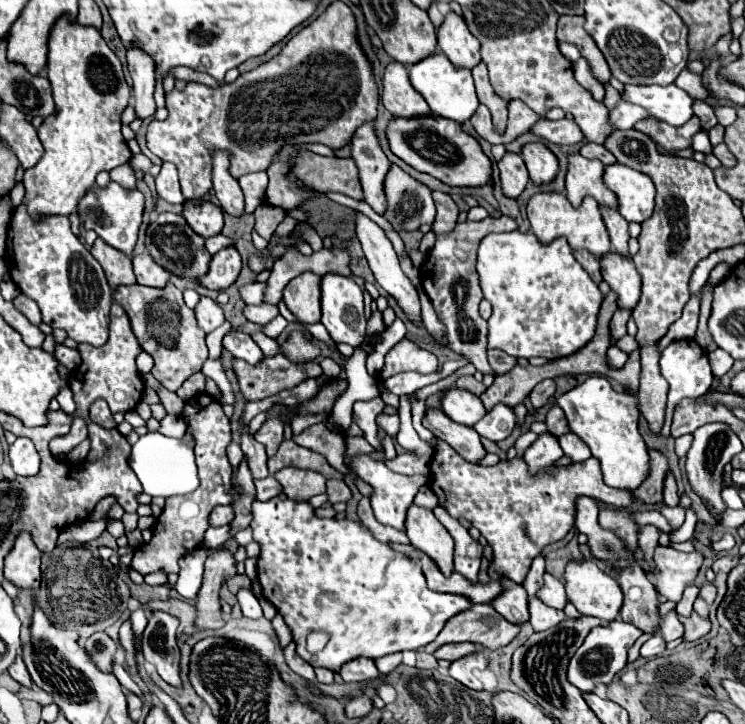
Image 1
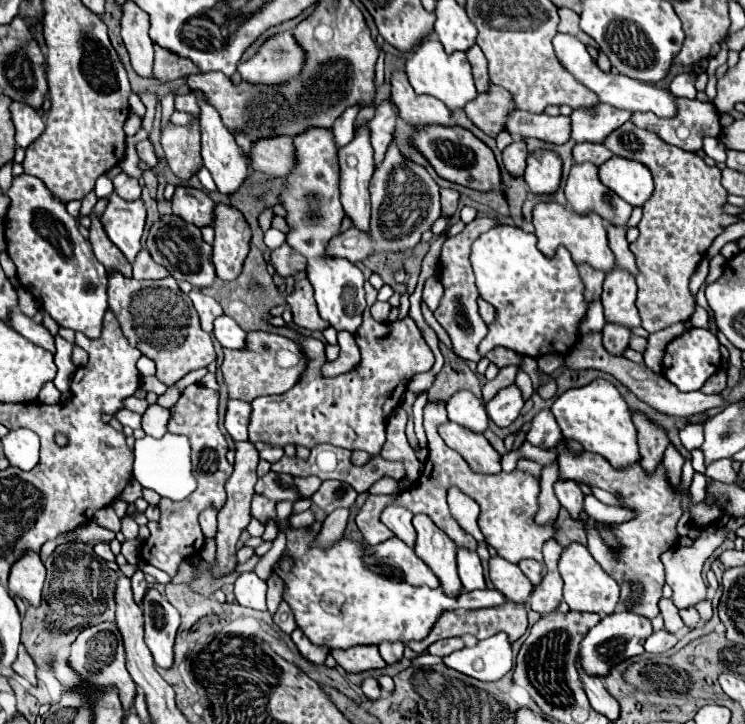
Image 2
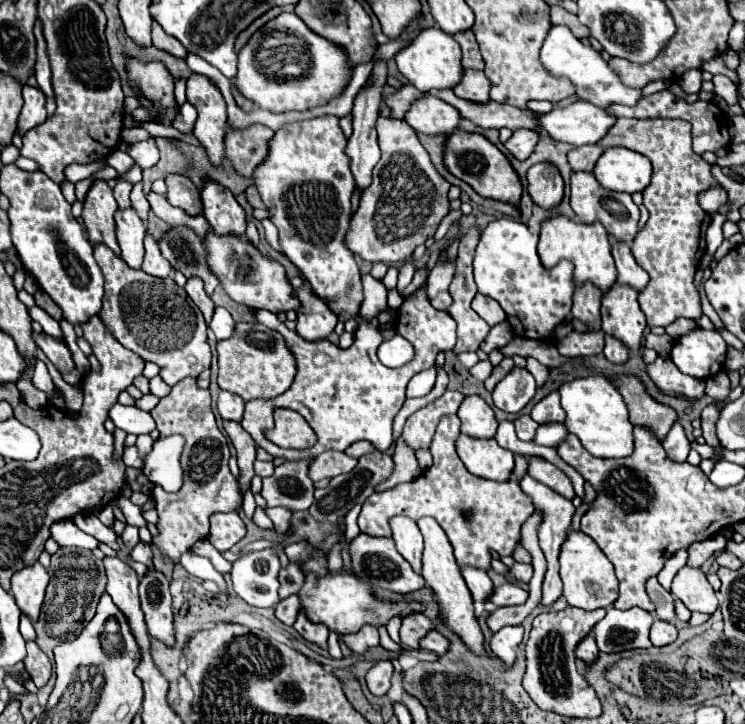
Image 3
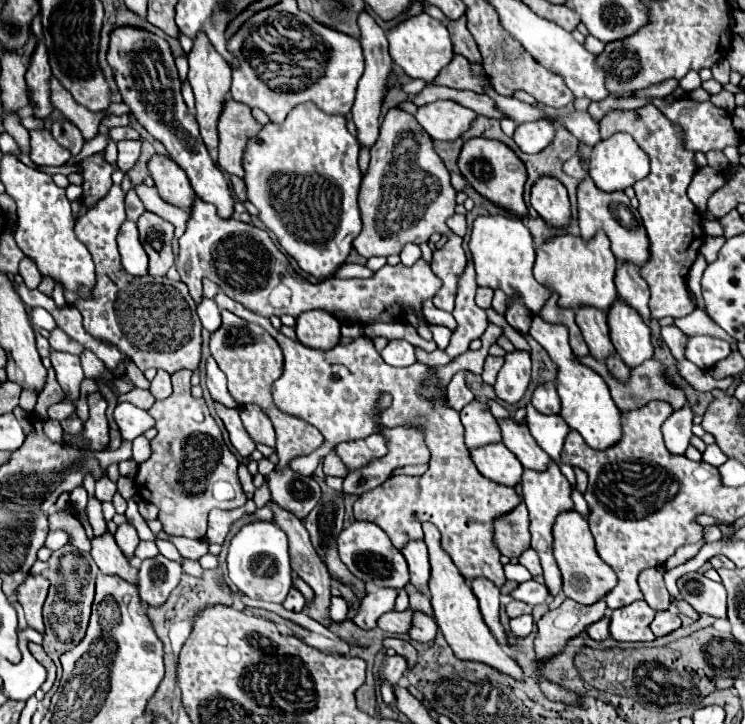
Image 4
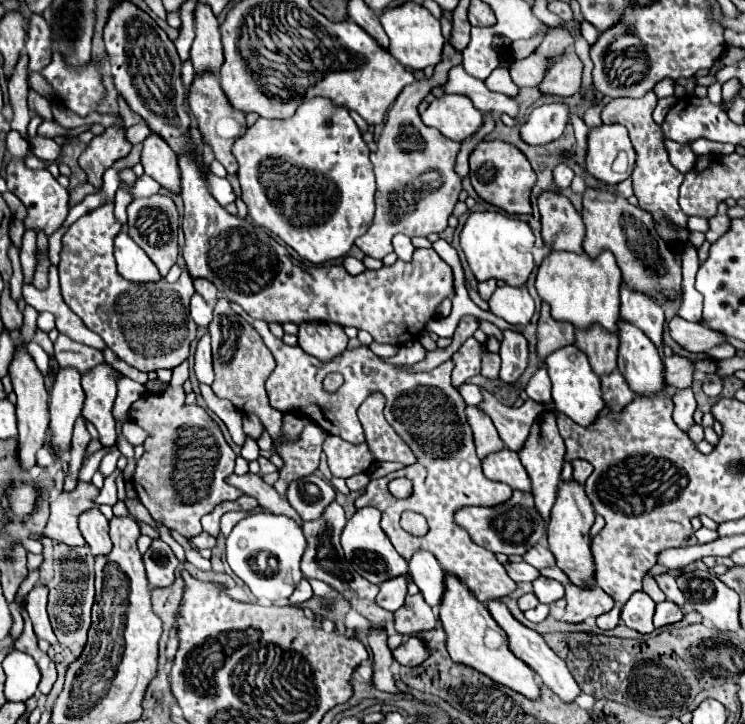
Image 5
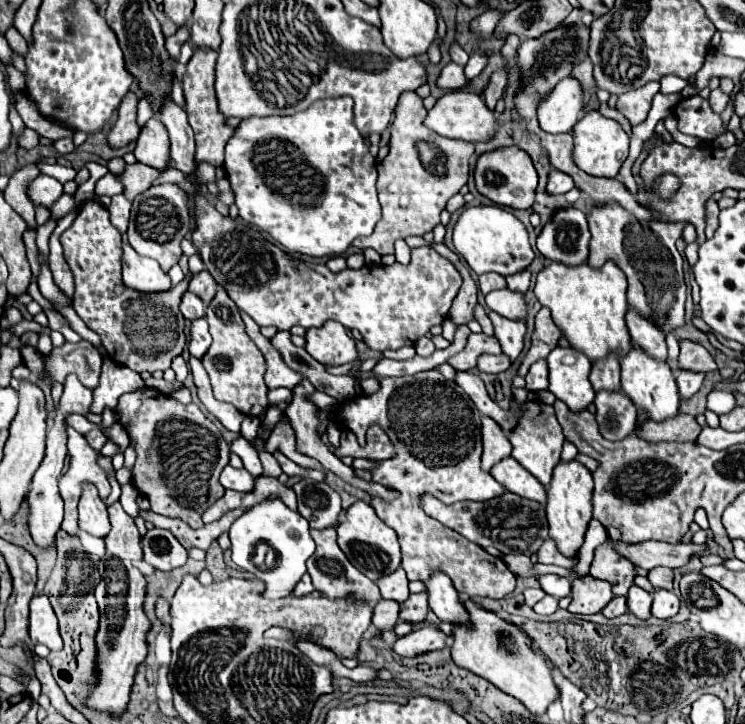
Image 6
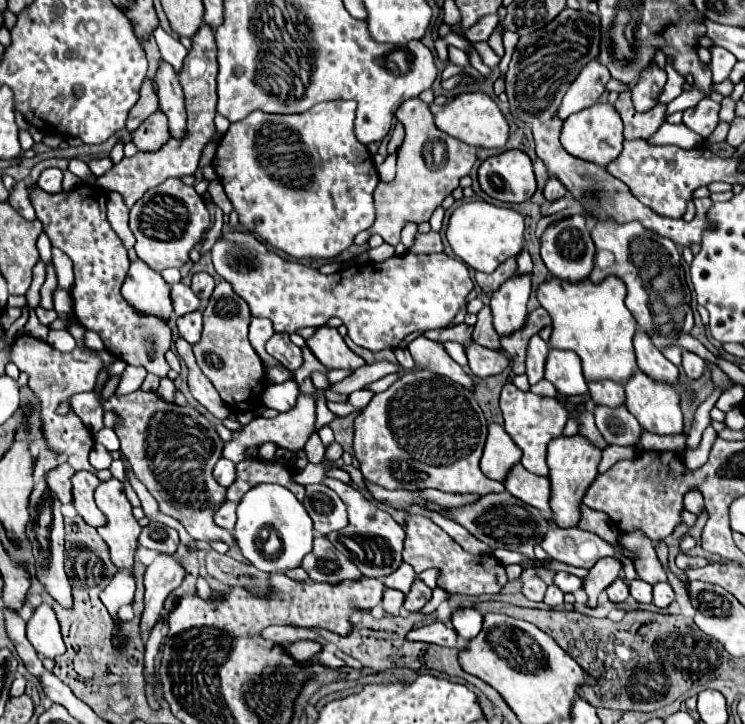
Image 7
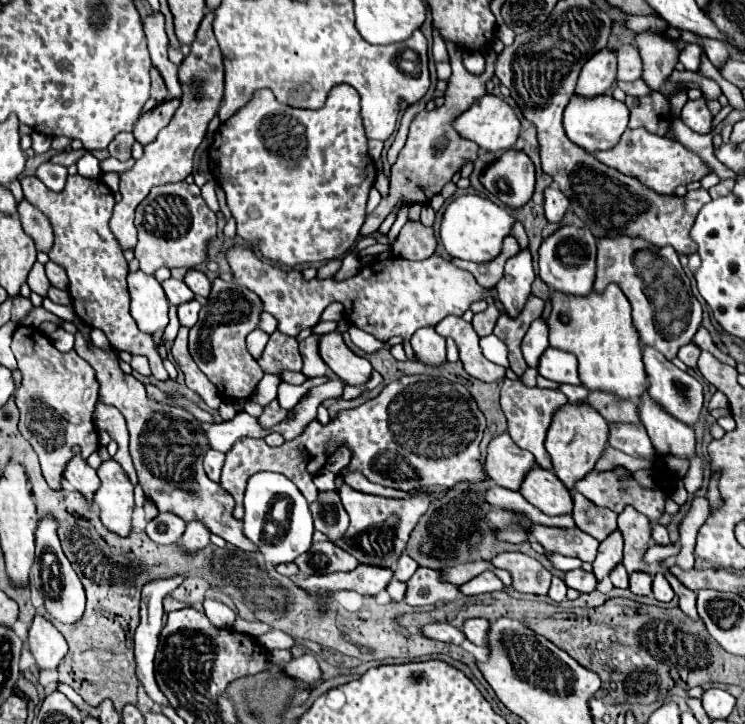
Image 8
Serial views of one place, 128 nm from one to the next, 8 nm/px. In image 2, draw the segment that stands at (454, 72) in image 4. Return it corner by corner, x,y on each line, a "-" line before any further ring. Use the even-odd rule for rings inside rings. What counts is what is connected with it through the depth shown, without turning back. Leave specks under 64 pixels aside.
496,84
490,86
490,92
478,94
476,102
468,102
468,106
464,108
466,116
492,138
506,130
506,120
512,110
516,110
512,94
500,86
496,88

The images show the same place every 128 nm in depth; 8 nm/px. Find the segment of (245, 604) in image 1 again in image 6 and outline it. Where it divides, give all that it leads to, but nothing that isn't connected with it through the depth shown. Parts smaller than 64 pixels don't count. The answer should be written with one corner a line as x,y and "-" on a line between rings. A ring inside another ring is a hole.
264,500
250,508
246,514
242,514
232,526
230,526
230,550
232,550
232,562
240,566
242,570
254,574
264,584
262,596
276,600
290,596
298,580
306,574
306,560
314,554
314,542
310,536
308,520
302,518
298,512
288,510
282,500
-
258,542
266,542
276,552
276,564
268,570
260,570
252,564
252,554
256,550

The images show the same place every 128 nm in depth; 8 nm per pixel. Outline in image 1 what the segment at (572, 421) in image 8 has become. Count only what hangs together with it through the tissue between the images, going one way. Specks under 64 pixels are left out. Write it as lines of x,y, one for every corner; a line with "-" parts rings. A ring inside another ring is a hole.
568,562
564,578
568,600
580,614
596,616
606,622
618,618
622,590
612,576
596,566
596,562

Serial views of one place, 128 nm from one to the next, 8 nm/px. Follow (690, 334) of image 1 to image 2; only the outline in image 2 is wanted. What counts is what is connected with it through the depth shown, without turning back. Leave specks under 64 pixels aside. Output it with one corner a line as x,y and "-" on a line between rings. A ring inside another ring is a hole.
686,320
686,322
678,322
678,324
672,324
670,328
664,328
660,332
654,332
646,338
646,350
642,352
644,356
644,364
654,370
654,372
660,372
660,366
662,366
662,354
664,354
664,348
666,344
674,338
674,336
680,336
684,334
686,330
692,328
692,322

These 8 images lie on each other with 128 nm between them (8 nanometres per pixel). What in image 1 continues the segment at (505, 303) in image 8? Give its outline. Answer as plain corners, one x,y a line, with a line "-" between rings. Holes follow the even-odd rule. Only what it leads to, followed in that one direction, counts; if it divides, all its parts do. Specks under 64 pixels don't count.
500,404
494,406
482,420
478,420
472,426
482,438
488,438
492,442
500,442
508,438
514,430
514,418
512,418
512,408

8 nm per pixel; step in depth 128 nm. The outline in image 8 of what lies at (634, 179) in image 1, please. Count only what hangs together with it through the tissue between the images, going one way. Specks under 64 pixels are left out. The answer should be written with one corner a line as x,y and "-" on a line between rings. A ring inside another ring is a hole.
572,96
570,104
564,110
564,132
570,142
594,154
598,150
610,150
618,144
620,136
628,126
628,108
624,102
614,100
612,96
596,98
576,98

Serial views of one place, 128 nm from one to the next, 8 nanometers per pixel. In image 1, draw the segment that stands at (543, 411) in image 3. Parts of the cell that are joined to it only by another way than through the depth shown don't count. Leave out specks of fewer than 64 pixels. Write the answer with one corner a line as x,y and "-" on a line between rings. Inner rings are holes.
542,434
526,452
524,452
524,462
528,464
528,472
532,476
538,474
548,474
552,466
564,456
558,440
550,434

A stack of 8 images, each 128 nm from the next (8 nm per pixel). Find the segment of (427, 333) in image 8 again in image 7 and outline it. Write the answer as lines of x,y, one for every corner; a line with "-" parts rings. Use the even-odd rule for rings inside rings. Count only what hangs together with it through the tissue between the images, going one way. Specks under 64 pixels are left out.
418,336
416,340
412,340
408,344
408,350
418,366
418,370
430,370
430,372
438,372
442,376
448,376
450,380
462,384
468,390
474,390
474,378
472,374
466,374
462,370
462,366
458,366
452,358
448,358
448,354
444,354
444,346
428,340
426,336
-
402,369
399,373
397,374
389,374
386,375
385,377
381,378
378,381
375,381
368,385
366,389
369,389
373,391
374,393
380,393
385,390
387,390
400,376
403,376
406,373
405,369

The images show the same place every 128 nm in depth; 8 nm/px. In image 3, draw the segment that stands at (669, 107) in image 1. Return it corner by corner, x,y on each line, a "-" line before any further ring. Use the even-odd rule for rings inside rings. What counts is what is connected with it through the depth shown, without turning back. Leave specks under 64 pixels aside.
552,26
552,30
548,32
548,38
542,44
540,58
542,58
544,66
552,74
566,76
568,80
574,82
578,98
588,100
588,102
592,102
592,104
596,104
600,108
606,108
610,104
636,106
640,102
640,98
642,98
642,90
640,88
624,86
620,76
608,66
608,62
604,62
602,56
592,46
586,46
576,36
572,36
566,26

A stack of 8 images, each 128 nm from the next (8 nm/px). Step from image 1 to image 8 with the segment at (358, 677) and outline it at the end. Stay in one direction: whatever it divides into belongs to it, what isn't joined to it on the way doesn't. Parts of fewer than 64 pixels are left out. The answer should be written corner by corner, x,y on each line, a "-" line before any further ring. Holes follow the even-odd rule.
402,554
394,568
394,578
400,582
408,582
412,578
412,574
416,572
416,568
418,568
418,564
408,554

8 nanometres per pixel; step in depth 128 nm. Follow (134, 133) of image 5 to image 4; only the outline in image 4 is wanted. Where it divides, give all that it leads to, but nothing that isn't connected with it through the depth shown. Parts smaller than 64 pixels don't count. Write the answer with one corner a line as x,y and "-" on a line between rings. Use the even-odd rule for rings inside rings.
122,140
118,142
118,170
122,170
124,174
136,164
138,156
140,156
140,140

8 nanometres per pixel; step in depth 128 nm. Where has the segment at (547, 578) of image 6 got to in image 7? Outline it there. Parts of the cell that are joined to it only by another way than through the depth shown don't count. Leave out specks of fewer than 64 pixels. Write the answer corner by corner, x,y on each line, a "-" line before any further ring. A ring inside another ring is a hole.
558,572
554,576
554,586
558,586
564,594
566,592
576,592
576,590
580,590
580,578
576,578
572,574
566,574
566,572

